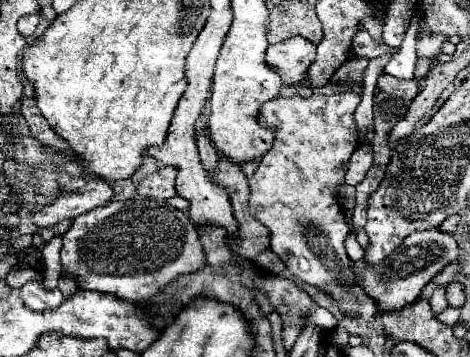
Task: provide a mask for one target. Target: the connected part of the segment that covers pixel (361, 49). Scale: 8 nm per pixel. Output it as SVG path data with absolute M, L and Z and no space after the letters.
M360 30L355 35L353 42L353 50L357 57L374 59L386 53L397 53L398 49L392 49L383 40L375 40L366 30Z

